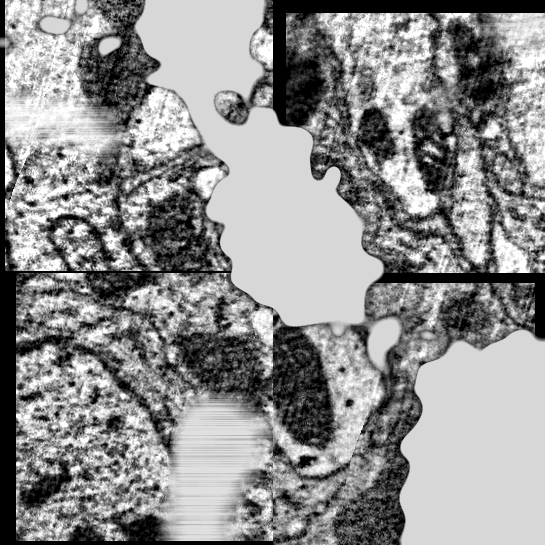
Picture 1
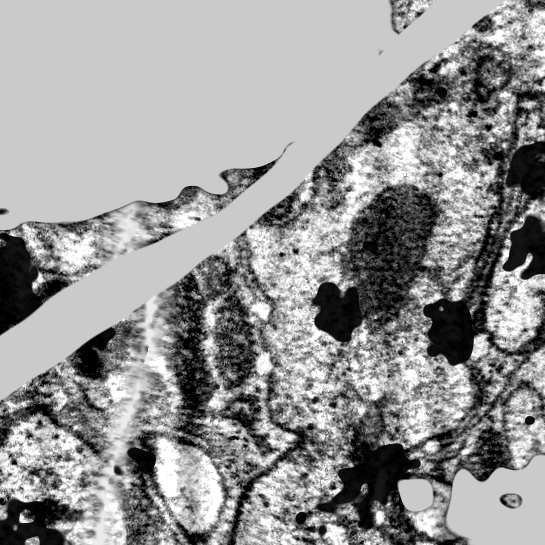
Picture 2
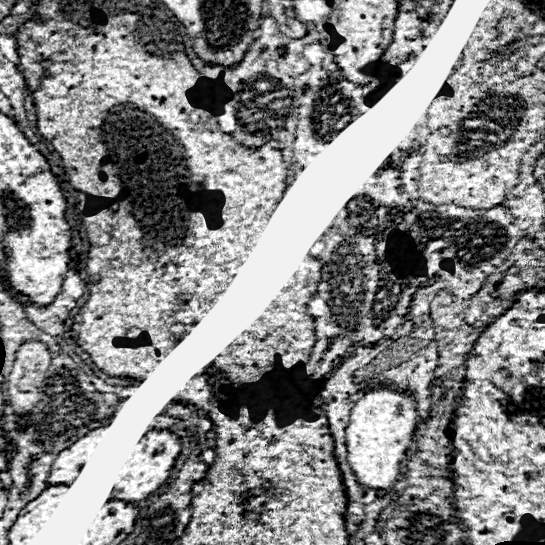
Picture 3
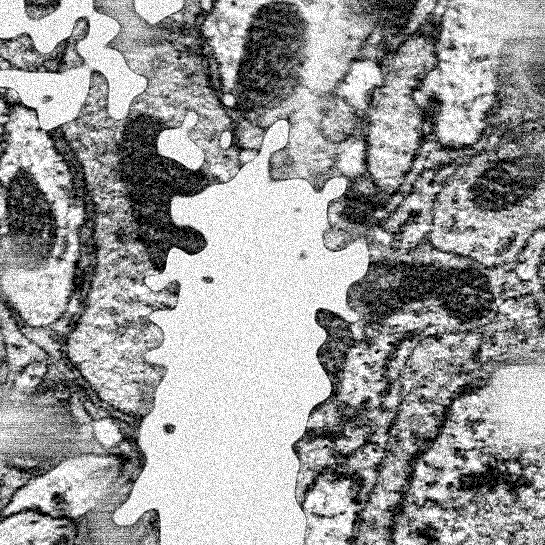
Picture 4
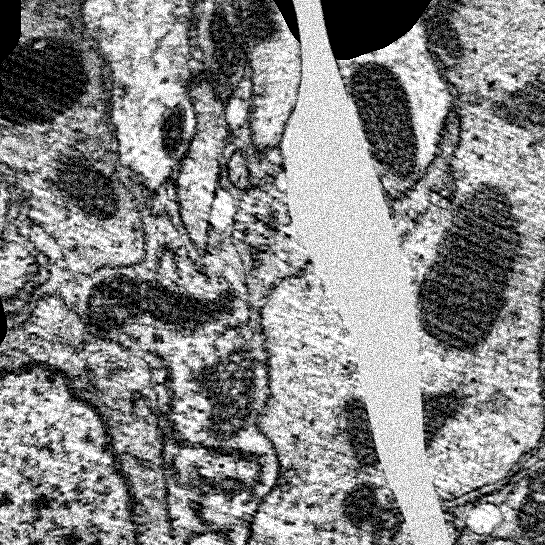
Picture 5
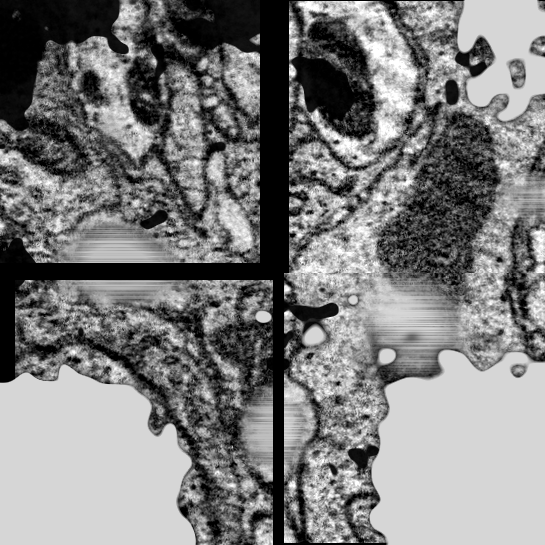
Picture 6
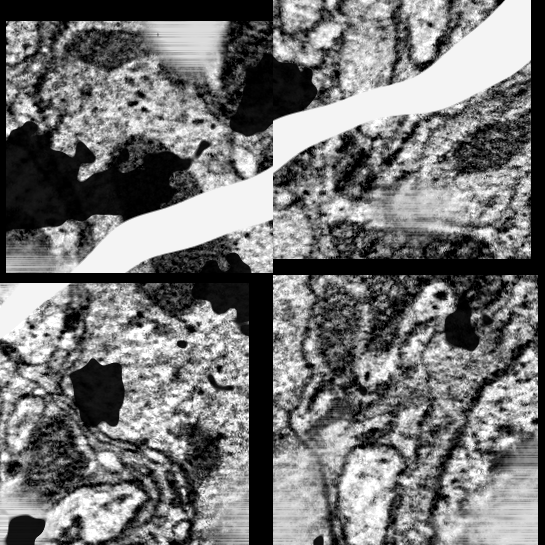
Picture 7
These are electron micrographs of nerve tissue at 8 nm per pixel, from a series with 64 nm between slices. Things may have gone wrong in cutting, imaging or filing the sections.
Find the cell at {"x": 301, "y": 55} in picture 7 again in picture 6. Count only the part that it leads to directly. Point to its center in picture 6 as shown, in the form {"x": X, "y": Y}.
{"x": 222, "y": 116}

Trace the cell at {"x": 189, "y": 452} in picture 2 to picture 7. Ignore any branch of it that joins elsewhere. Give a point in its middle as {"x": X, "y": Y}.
{"x": 367, "y": 489}

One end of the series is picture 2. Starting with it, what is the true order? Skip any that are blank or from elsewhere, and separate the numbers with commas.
2, 3, 7, 4, 5, 6, 1

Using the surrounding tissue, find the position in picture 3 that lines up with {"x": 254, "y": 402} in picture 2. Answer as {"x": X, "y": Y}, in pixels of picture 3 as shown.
{"x": 326, "y": 341}

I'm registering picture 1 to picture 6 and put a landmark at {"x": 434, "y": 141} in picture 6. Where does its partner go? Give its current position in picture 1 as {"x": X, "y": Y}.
{"x": 398, "y": 420}

